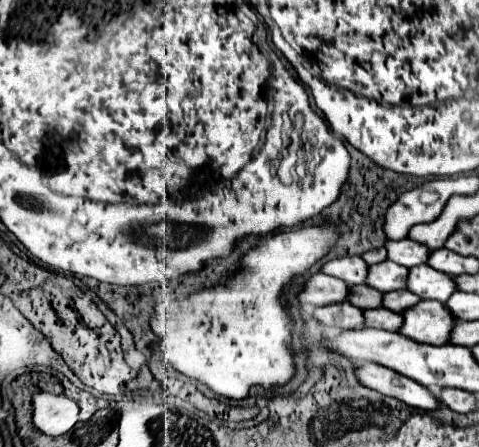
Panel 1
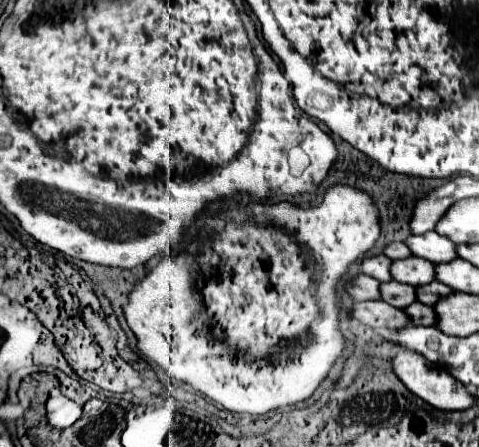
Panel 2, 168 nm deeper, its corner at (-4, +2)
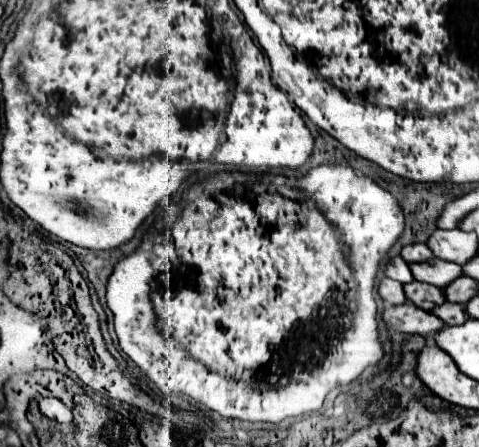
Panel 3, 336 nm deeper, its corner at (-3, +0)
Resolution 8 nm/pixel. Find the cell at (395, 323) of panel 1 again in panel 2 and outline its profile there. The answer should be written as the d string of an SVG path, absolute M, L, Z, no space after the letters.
M411 303L403 311L411 317L413 325L433 325L435 323L435 313L433 313L433 307L429 307L429 305Z

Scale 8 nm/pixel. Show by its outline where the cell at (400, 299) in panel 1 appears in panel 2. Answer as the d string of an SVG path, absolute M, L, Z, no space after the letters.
M433 281L433 283L417 287L417 301L425 303L425 305L433 305L439 297L445 297L449 293L451 293L451 289L447 285L443 285L439 281Z

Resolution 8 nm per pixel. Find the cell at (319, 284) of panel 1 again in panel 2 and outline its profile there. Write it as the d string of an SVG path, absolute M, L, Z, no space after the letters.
M355 275L351 279L351 285L347 287L347 293L355 301L369 301L369 299L379 299L379 281L369 277L369 275Z

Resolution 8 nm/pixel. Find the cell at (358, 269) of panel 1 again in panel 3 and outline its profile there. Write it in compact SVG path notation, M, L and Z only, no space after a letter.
M400 255L394 257L394 259L388 263L388 267L386 267L386 275L388 275L390 279L400 281L400 283L410 283L410 281L414 281L412 271L410 271L410 265L408 265Z

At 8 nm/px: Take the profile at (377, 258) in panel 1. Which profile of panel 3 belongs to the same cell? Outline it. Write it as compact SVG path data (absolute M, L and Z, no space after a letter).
M416 243L416 245L406 245L406 247L402 249L402 257L404 257L408 263L422 263L422 261L432 259L434 253L428 249L428 245Z

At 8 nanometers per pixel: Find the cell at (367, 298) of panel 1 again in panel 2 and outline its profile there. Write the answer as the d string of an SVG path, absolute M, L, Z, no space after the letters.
M397 281L381 283L381 299L393 307L407 307L415 303L415 289L411 285L401 285Z

